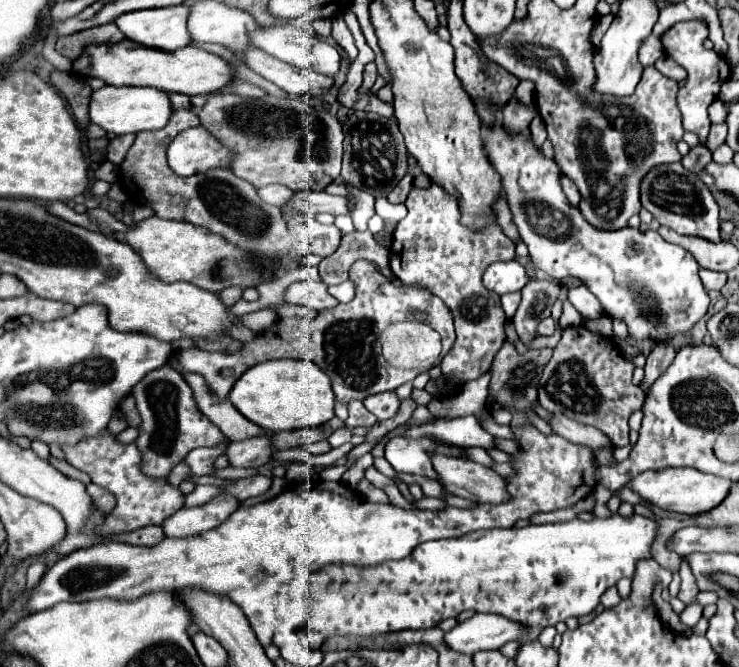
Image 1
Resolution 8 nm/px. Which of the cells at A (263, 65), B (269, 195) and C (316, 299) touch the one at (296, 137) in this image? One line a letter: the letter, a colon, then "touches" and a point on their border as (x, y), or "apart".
A: touches (297, 97)
B: touches (279, 184)
C: apart

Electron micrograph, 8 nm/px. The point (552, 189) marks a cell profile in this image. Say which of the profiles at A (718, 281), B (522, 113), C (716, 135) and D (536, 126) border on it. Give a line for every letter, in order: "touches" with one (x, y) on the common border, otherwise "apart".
A: touches (701, 281)
B: touches (508, 131)
C: apart
D: touches (533, 143)

